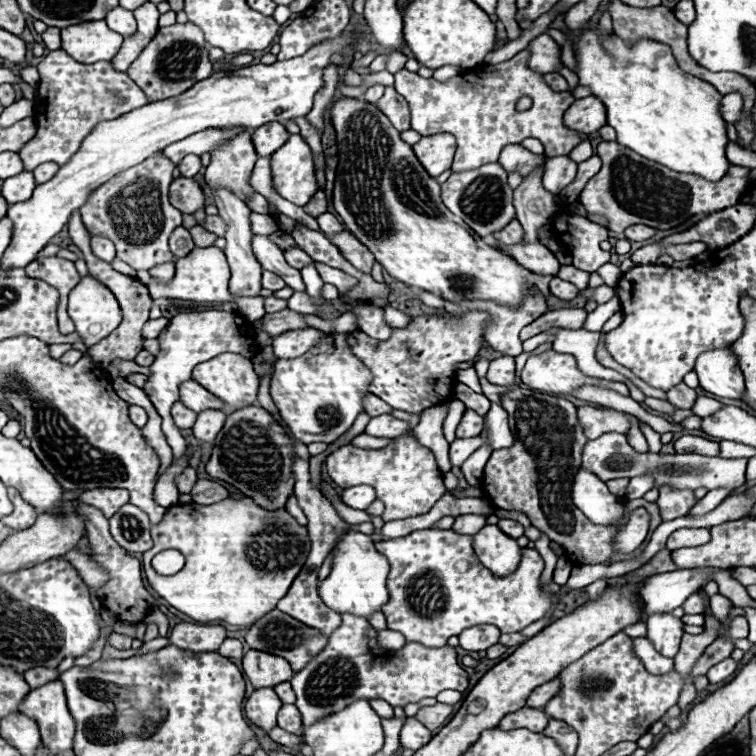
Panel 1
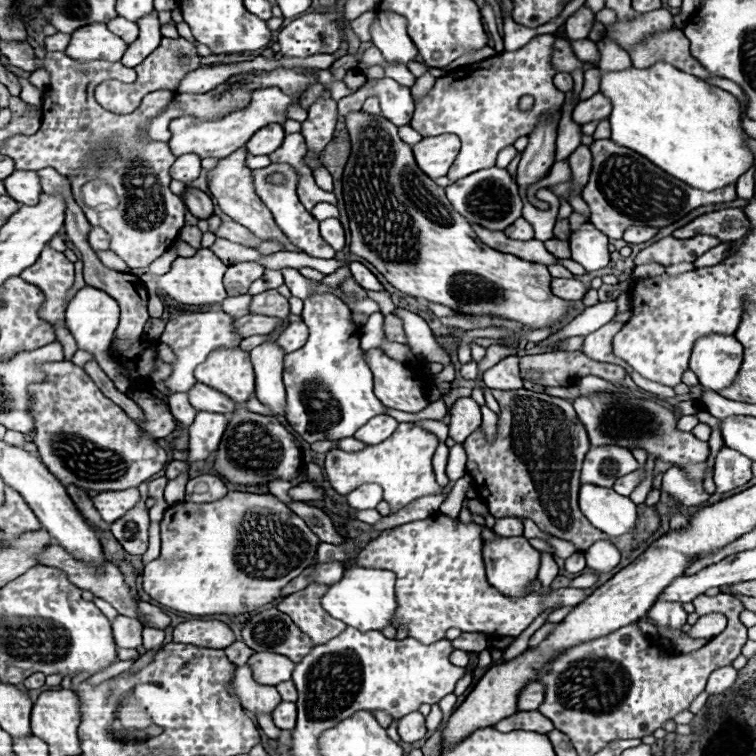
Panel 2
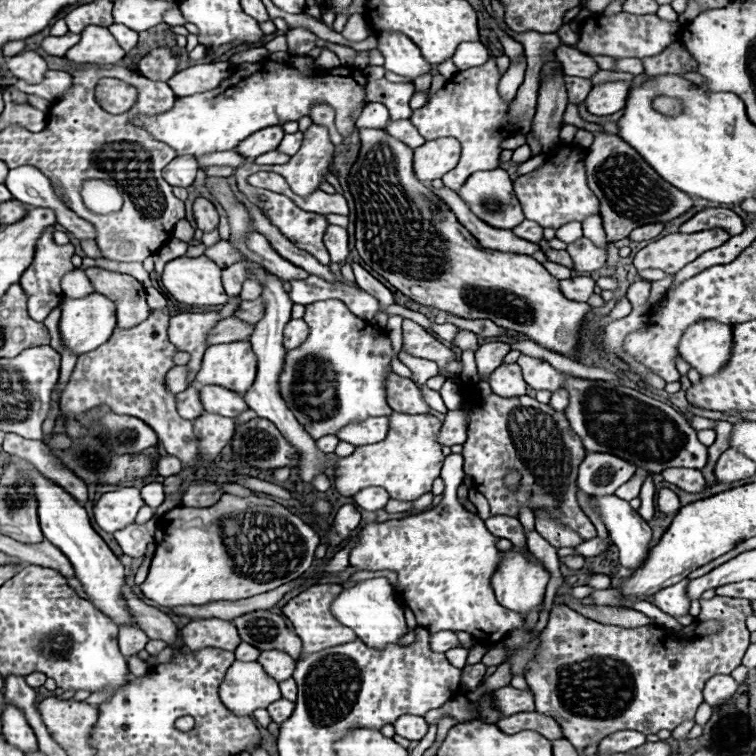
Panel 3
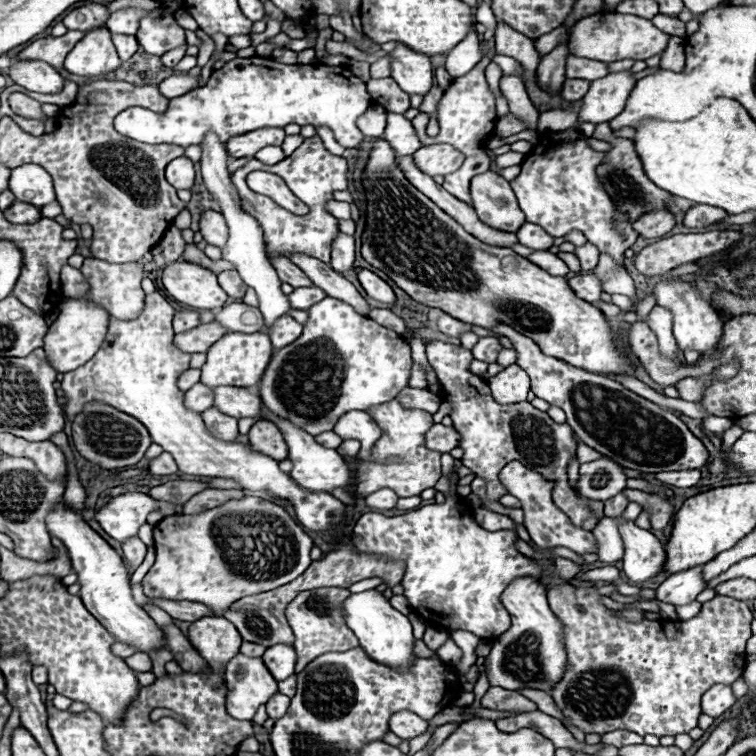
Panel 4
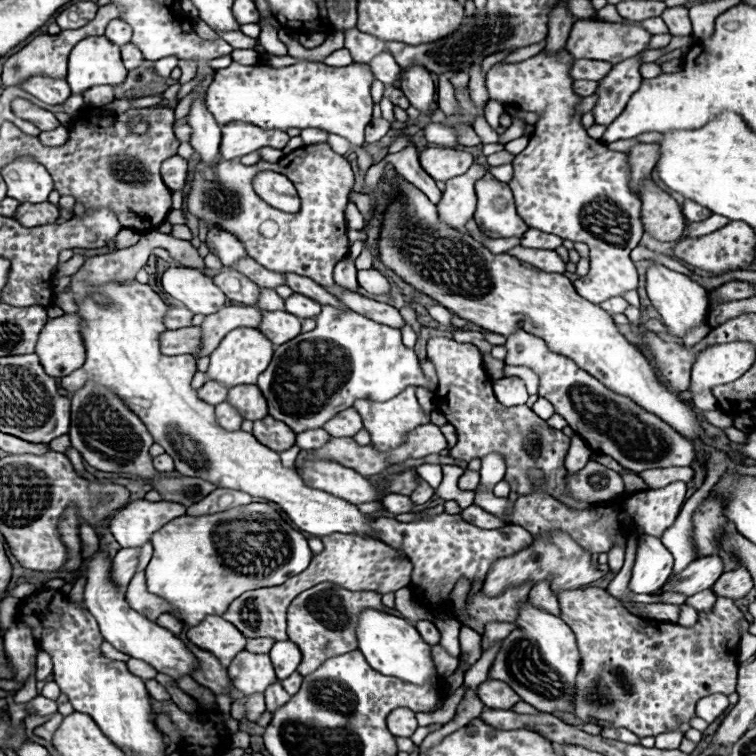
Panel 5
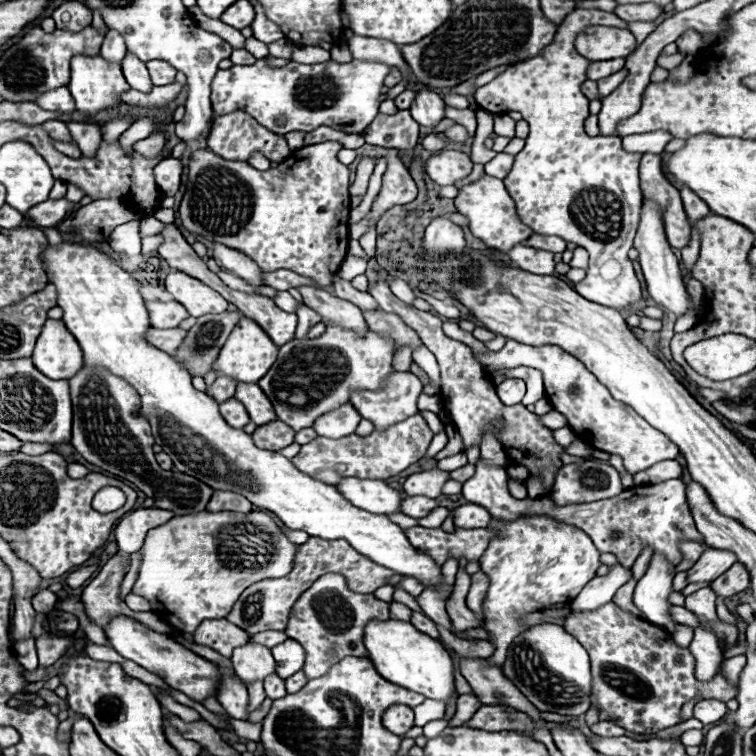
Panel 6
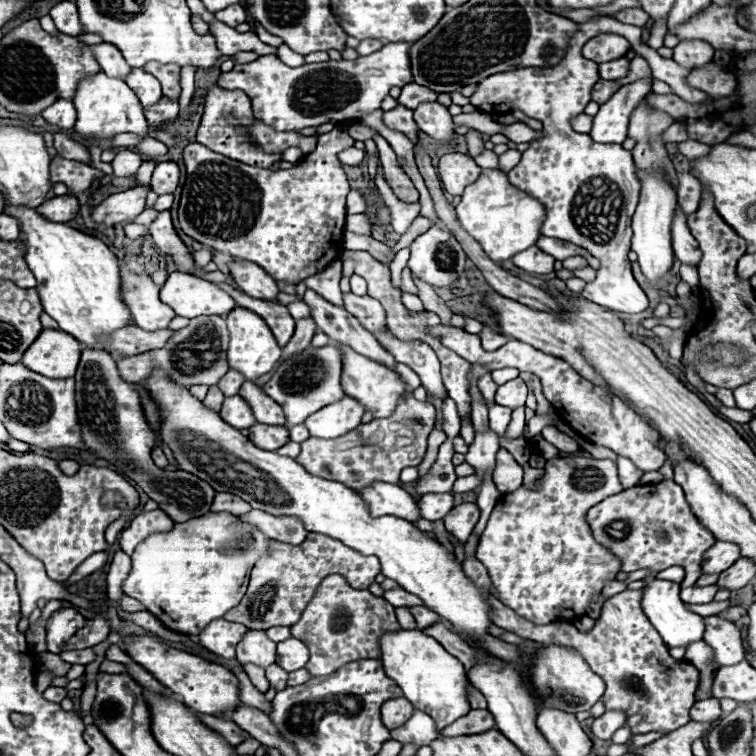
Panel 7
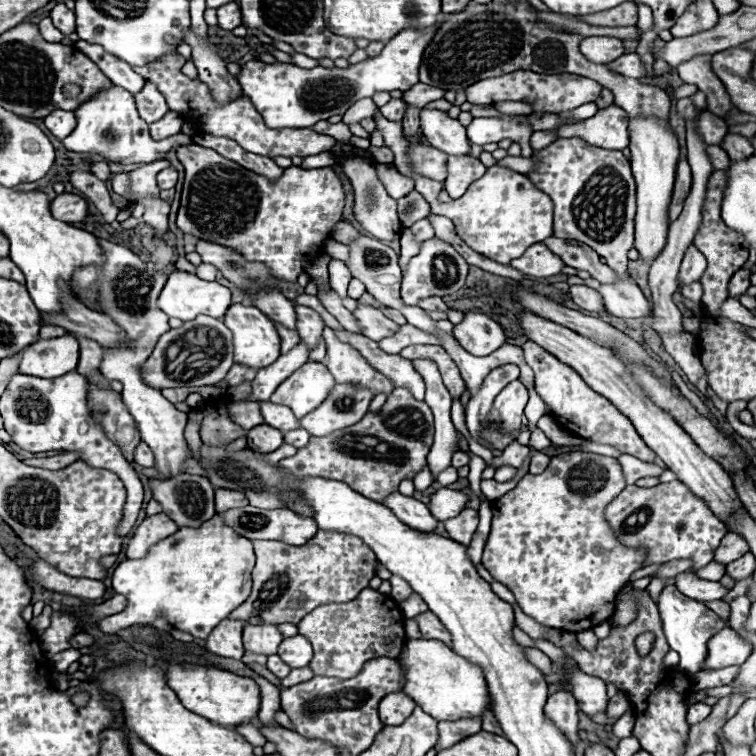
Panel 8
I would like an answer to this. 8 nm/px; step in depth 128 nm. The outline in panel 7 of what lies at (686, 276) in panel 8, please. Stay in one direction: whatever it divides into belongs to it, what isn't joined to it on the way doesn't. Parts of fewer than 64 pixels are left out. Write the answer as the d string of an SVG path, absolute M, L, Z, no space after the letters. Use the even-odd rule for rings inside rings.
M676 206L674 220L672 220L672 248L674 248L674 256L680 262L694 264L694 266L700 262L698 244L686 226L686 216L680 210L680 206Z

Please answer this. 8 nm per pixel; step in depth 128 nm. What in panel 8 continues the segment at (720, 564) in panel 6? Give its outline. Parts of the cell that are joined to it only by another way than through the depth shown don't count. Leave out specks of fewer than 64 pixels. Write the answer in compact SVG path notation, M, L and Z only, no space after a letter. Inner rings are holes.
M728 532L728 536L724 536L724 540L720 542L720 548L716 548L714 552L714 560L718 564L730 564L734 560L738 560L740 556L744 556L746 552L750 552L748 548L748 542L736 534L736 532Z

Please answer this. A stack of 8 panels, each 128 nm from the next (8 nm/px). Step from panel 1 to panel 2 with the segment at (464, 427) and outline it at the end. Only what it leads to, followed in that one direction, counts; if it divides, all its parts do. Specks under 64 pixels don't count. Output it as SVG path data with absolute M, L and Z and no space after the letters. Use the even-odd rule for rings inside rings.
M460 398L450 408L450 438L464 442L480 426L480 406L472 398Z

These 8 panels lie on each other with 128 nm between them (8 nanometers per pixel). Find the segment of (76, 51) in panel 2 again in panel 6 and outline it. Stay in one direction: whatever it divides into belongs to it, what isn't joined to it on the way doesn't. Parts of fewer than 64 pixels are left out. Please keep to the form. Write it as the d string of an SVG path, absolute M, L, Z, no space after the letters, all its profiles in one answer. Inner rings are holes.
M76 54L72 58L72 76L70 76L70 82L68 82L68 90L72 92L72 98L76 102L76 108L84 116L90 116L90 114L96 114L100 110L106 110L106 108L116 106L120 102L116 94L118 92L124 92L124 90L130 90L130 86L128 86L128 82L122 76L120 64L106 62L106 60L102 60L100 54L96 54L96 56Z

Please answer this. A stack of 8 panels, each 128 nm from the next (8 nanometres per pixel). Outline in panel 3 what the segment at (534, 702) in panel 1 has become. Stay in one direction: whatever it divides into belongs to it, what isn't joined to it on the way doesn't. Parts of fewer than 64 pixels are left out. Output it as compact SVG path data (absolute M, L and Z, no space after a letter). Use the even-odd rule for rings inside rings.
M504 686L496 690L494 704L504 716L512 716L518 712L534 712L534 694L530 690L518 690L512 686Z

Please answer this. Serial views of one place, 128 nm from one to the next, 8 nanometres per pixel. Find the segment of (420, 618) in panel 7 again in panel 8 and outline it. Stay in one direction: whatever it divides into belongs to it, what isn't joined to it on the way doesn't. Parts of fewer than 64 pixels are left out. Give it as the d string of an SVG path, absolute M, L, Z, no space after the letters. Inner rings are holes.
M412 594L408 600L404 600L404 602L400 604L400 608L402 608L404 618L414 618L414 616L418 616L418 614L428 612L428 606L426 606L424 600L420 600L416 594Z

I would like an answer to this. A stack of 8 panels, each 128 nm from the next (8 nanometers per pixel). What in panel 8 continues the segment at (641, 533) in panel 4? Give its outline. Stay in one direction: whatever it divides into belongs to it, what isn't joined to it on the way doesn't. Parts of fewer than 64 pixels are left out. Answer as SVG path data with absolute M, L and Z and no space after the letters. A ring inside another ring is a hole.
M664 586L660 596L658 596L658 612L660 612L660 620L662 620L662 628L664 628L664 636L666 642L672 650L676 650L680 654L680 664L678 670L692 676L696 672L700 672L700 666L706 658L706 644L708 640L724 626L728 626L728 622L718 620L718 616L706 608L704 604L690 600L686 596L682 596L676 586ZM706 618L710 618L710 626L706 628Z

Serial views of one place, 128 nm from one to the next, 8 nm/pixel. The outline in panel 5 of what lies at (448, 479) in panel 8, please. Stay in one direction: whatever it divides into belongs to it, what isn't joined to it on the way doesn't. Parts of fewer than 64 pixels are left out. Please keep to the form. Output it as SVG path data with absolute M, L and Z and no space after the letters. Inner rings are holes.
M422 480L422 484L416 488L416 492L412 492L410 500L412 500L412 504L424 504L424 502L428 502L432 498L432 494L434 494L434 490Z

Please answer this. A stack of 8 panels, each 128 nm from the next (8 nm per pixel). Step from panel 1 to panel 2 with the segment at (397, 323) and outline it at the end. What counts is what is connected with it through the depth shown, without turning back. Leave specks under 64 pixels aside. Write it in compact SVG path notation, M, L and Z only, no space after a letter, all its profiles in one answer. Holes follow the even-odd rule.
M396 308L392 314L402 320L402 326L404 326L404 332L408 338L408 346L416 356L424 358L426 362L440 362L444 366L450 364L448 354L438 348L432 330L428 328L428 324L420 316L400 310L400 308Z

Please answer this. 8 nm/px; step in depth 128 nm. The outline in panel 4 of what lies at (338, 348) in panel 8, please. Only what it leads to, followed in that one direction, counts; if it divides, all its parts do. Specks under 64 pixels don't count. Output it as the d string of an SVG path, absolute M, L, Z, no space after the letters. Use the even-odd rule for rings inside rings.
M390 400L388 404L380 404L366 412L372 414L372 418L380 424L382 436L372 446L370 460L356 458L352 462L354 484L350 486L350 492L356 498L362 498L380 488L390 488L396 492L398 498L408 498L408 496L420 496L426 488L434 488L434 484L442 476L440 452L426 448L426 442L424 442L428 428L432 428L432 424L434 424L432 414L428 414L424 410L406 410L400 406L398 400ZM394 456L398 460L386 462L388 458L394 458Z

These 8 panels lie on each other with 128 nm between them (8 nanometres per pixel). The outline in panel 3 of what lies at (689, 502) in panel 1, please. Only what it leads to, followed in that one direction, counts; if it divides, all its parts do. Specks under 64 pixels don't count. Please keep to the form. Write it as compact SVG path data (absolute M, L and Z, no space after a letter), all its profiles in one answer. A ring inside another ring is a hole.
M666 468L662 471L662 476L666 482L690 492L690 494L698 494L706 488L706 480L700 470L692 468Z

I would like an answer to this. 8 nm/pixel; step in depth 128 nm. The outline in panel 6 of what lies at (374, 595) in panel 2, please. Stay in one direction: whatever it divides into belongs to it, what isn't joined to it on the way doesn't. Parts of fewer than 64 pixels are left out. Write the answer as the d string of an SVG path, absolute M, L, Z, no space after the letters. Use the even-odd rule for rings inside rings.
M392 618L370 620L370 624L364 628L364 646L368 650L370 662L386 680L412 692L420 692L432 700L448 700L454 692L450 654L440 642L432 640L430 636L424 636L422 632L416 632L416 628L412 628L410 622Z

